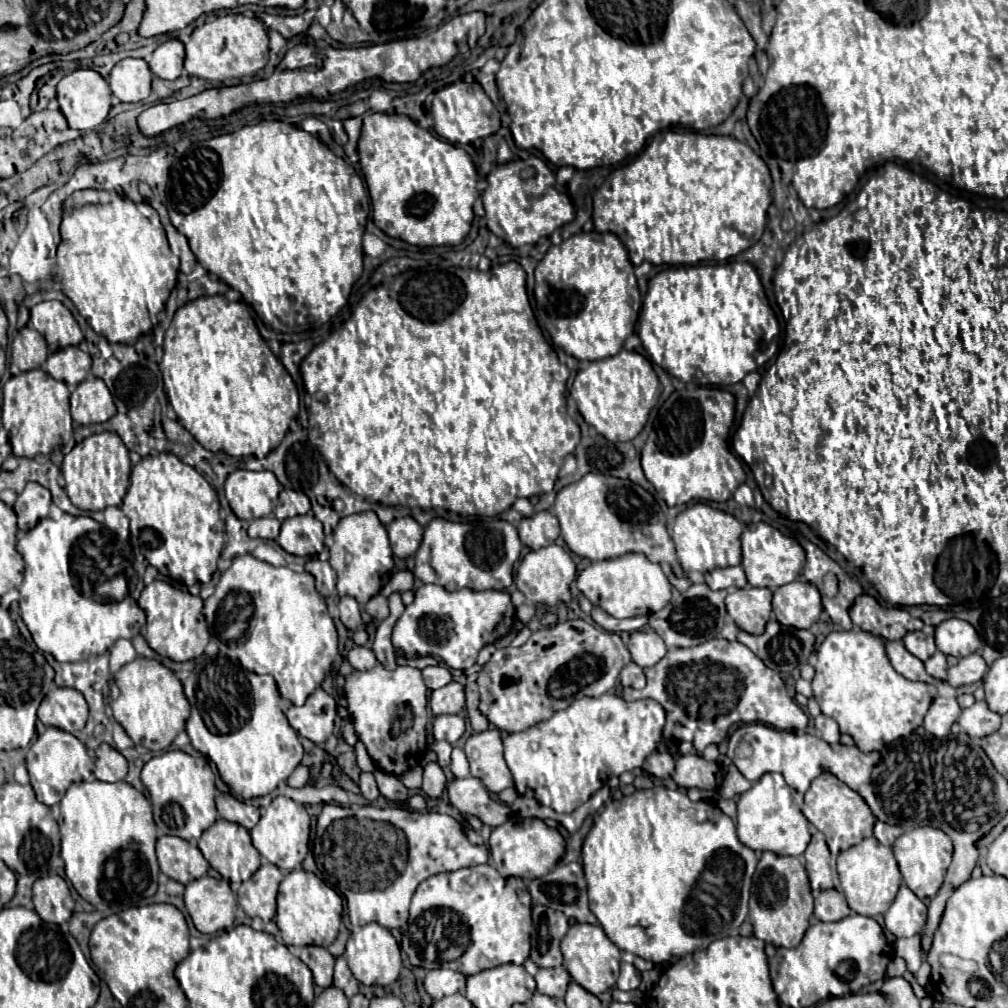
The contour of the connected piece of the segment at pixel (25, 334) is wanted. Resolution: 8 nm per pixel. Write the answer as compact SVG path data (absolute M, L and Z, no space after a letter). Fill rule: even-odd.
M22 328L12 342L12 362L24 372L32 368L42 368L48 358L48 346L40 332L34 328Z

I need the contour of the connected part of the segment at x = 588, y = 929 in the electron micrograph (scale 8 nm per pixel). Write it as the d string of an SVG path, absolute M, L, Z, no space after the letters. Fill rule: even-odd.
M574 924L562 938L562 954L564 954L564 968L570 972L572 980L578 982L582 988L592 992L594 996L614 988L620 972L620 958L622 952L608 940L604 930L594 924Z

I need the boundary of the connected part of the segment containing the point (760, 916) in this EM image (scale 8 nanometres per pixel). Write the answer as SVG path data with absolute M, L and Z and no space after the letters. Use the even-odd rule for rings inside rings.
M764 852L754 874L752 898L750 898L750 922L754 926L754 936L776 948L798 946L804 938L804 932L810 926L812 912L814 912L814 898L810 892L806 868L800 862L800 858L776 856L772 852Z

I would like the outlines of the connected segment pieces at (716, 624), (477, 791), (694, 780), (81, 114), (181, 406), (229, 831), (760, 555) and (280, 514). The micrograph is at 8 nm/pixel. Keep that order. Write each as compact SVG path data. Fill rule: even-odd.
M692 584L686 592L676 594L668 606L658 610L656 614L650 616L648 624L654 628L656 634L662 636L668 648L678 646L678 648L690 648L698 646L702 642L708 642L712 638L720 638L722 626L728 618L726 606L724 606L726 590L710 590L706 584Z
M456 778L448 786L448 798L462 814L472 814L492 828L498 826L498 802L490 798L480 778Z
M700 754L680 755L672 778L680 788L696 786L702 790L716 790L722 782L722 770L716 762L704 760Z
M74 70L58 82L60 110L74 130L94 130L110 112L110 86L96 70Z
M216 294L216 296L202 296L202 298L196 298L188 304L184 304L170 328L166 330L164 337L164 355L162 362L160 362L160 372L162 373L162 380L164 380L164 390L166 390L166 396L178 416L178 422L206 448L206 450L212 450L212 452L226 452L230 456L256 456L256 458L264 458L268 452L272 452L276 446L280 446L280 442L284 440L286 432L288 432L288 426L290 422L296 418L298 414L298 390L296 390L296 384L292 382L290 374L286 372L286 368L282 366L282 362L272 354L272 350L268 348L268 344L264 342L264 338L260 336L252 316L250 316L250 310L244 302L228 302L224 296Z
M222 818L202 834L198 848L222 878L238 872L240 880L248 880L260 868L260 854L252 846L248 830Z
M764 522L748 524L742 532L742 568L746 572L750 586L774 590L784 584L790 584L800 576L804 560L806 560L804 550L796 540L784 536L780 530Z
M282 490L280 492L280 500L274 510L274 516L278 520L286 520L292 516L308 514L308 512L310 512L310 500L304 492L296 492L296 490Z

